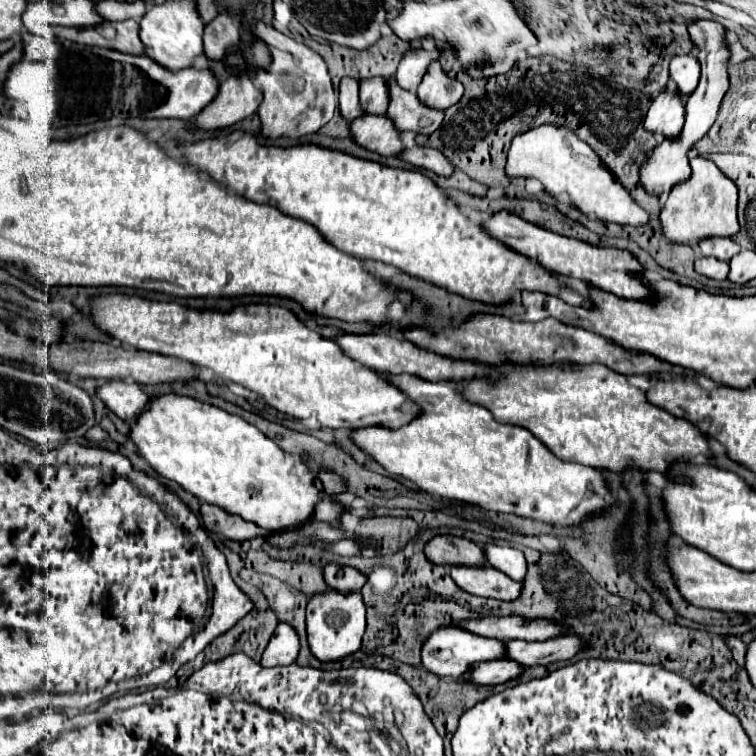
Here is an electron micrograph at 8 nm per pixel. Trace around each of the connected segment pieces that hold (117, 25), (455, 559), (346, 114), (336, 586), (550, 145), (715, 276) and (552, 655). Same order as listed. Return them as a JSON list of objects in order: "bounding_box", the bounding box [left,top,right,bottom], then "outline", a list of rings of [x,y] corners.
[{"bounding_box":[53,20,143,54],"outline":[[[135,20],[105,22],[99,26],[83,26],[83,28],[53,26],[53,32],[55,36],[61,36],[71,42],[85,44],[85,46],[111,48],[125,54],[143,54],[143,42],[139,38],[139,24]]]},{"bounding_box":[425,536,485,566],"outline":[[[435,536],[425,546],[425,556],[441,566],[485,566],[485,552],[475,542],[455,536]]]},{"bounding_box":[339,78,363,120],"outline":[[[341,78],[339,82],[339,110],[345,120],[355,120],[363,116],[359,110],[359,84],[353,78]]]},{"bounding_box":[323,564,365,594],"outline":[[[327,564],[323,570],[323,578],[327,588],[339,592],[339,594],[351,594],[359,592],[365,584],[365,576],[359,574],[355,568],[343,568],[337,564]]]},{"bounding_box":[505,124,649,226],"outline":[[[543,124],[517,134],[507,152],[505,172],[509,178],[537,178],[543,182],[545,192],[551,196],[567,194],[569,202],[579,208],[585,216],[595,216],[601,222],[645,226],[649,224],[649,214],[643,210],[631,194],[617,182],[611,170],[595,154],[595,150],[583,142],[573,130],[555,124]]]},{"bounding_box":[695,258,729,280],"outline":[[[697,258],[695,260],[695,272],[701,276],[707,276],[711,280],[725,280],[729,274],[729,264],[719,262],[715,258]]]},{"bounding_box":[503,638,581,666],"outline":[[[549,638],[545,642],[509,640],[509,642],[505,642],[503,658],[519,662],[521,666],[551,664],[557,660],[573,658],[581,650],[577,646],[577,642],[579,642],[579,638]]]}]

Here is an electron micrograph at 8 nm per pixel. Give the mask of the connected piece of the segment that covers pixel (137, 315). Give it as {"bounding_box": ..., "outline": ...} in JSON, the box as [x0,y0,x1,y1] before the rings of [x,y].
{"bounding_box":[91,294,421,430],"outline":[[[111,294],[91,300],[95,324],[123,346],[187,360],[209,368],[221,380],[237,382],[261,394],[269,406],[291,418],[317,416],[321,428],[361,430],[381,426],[397,430],[421,414],[421,408],[379,372],[357,366],[343,348],[309,330],[281,306],[251,304],[229,314],[199,312],[175,302],[151,302],[139,296]]]}

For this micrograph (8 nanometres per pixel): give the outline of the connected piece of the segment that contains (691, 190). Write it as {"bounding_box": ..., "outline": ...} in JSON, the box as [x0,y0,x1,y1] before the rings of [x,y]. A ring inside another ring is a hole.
{"bounding_box":[661,164,739,242],"outline":[[[691,164],[691,168],[691,176],[679,186],[673,186],[669,200],[661,210],[667,240],[697,242],[709,236],[735,236],[739,232],[737,186],[715,164]]]}

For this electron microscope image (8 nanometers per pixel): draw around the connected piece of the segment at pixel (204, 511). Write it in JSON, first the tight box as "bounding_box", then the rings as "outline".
{"bounding_box":[199,502,265,540],"outline":[[[201,502],[199,514],[201,514],[201,518],[205,522],[205,528],[209,532],[221,534],[225,538],[251,540],[255,536],[265,536],[265,532],[259,530],[259,526],[255,526],[253,522],[243,522],[241,518],[229,516],[229,514],[225,514],[225,510],[219,510],[219,506],[215,506],[215,504]]]}

